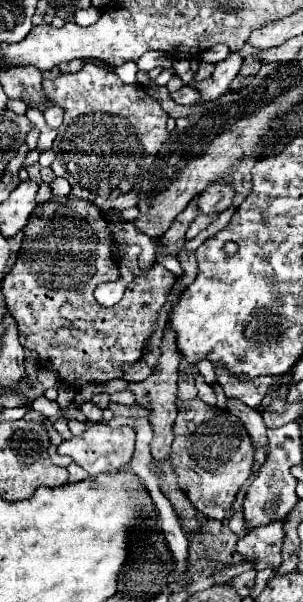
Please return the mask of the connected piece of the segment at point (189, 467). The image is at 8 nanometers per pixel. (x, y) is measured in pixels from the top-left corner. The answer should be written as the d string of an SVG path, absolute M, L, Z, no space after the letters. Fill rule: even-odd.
M200 397L176 401L178 417L174 421L174 443L170 465L178 477L178 485L190 503L210 519L224 519L232 509L238 489L250 477L254 465L254 449L244 423L220 409L206 405Z

